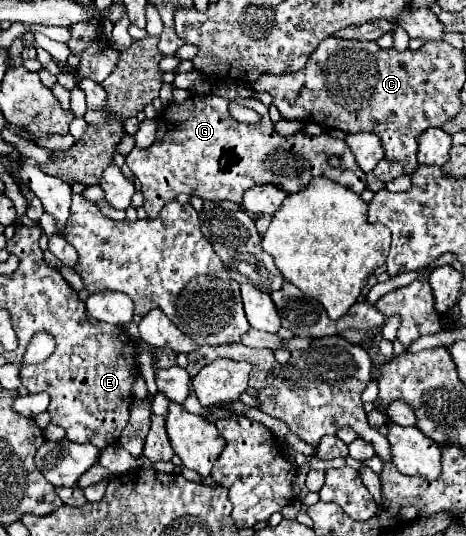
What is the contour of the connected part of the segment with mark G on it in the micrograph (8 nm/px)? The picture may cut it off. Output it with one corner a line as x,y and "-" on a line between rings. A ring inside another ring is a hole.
216,94
190,96
182,104
168,104
156,118
158,130
154,144
148,150
134,148
128,154
126,164
142,184
144,210
150,220
156,218
162,206
178,194
240,204
248,188
272,184
286,194
294,194
308,186
310,176
340,182
356,194
362,194
366,188
364,172
356,166
356,160
344,140
332,138
330,134
310,136
304,132
282,136
274,130
268,108
256,98
236,98
236,104
260,114
260,122
242,124
230,116
228,104
230,100
-
330,156
342,156
342,164
338,168
330,166

